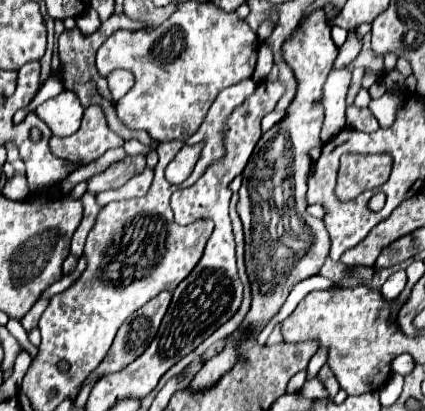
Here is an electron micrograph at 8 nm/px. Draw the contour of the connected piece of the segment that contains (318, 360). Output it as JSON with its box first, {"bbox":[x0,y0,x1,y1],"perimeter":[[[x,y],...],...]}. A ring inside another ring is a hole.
{"bbox":[307,349,327,379],"perimeter":[[[319,349],[319,351],[313,355],[313,359],[309,361],[307,379],[313,379],[313,377],[319,373],[319,369],[325,365],[325,361],[327,361],[327,351],[325,351],[325,349]]]}

